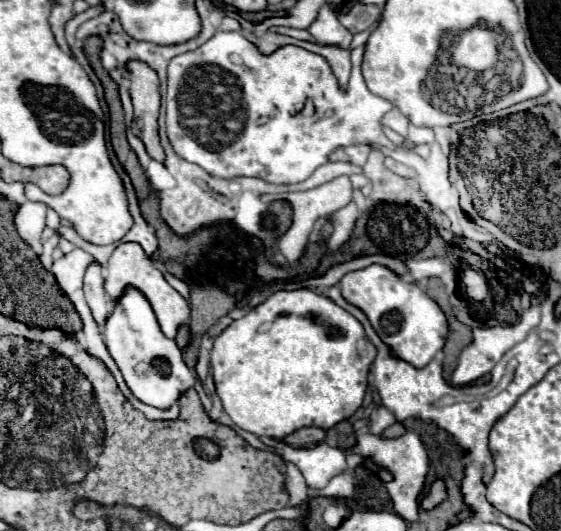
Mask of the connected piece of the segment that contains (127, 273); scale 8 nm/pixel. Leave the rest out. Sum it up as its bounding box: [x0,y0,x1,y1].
[106,243,190,339]

